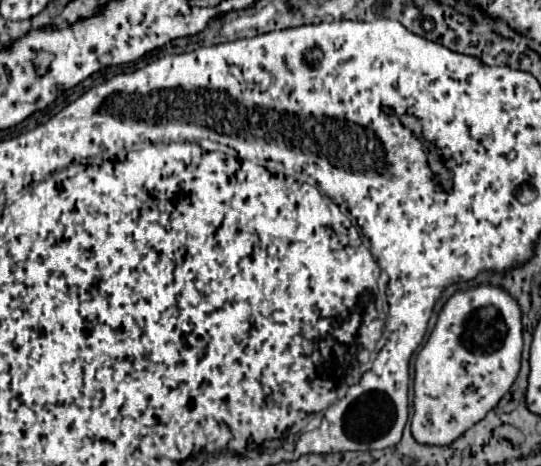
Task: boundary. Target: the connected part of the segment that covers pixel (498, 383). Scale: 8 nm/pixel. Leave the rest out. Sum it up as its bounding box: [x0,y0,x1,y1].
[411,286,521,446]

